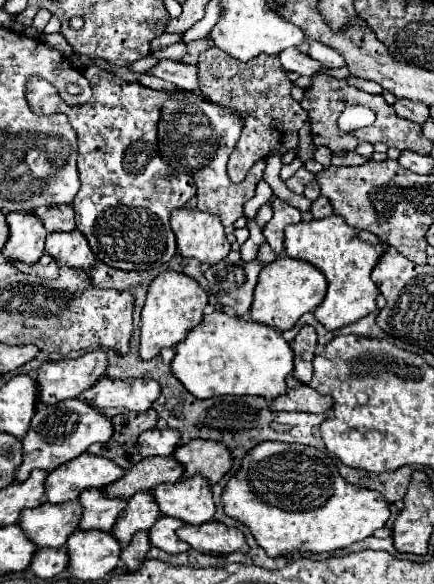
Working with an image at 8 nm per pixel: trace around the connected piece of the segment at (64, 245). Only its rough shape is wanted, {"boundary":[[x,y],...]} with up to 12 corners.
{"boundary":[[49,233],[45,251],[67,267],[97,263],[85,235]]}

